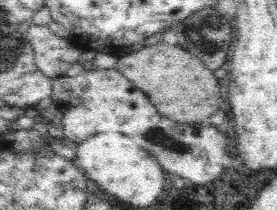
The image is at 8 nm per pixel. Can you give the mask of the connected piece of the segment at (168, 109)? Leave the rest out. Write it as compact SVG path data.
M158 42L153 46L144 46L117 58L115 69L148 98L162 117L172 119L174 123L204 123L218 111L218 81L202 65L202 61L177 45Z

